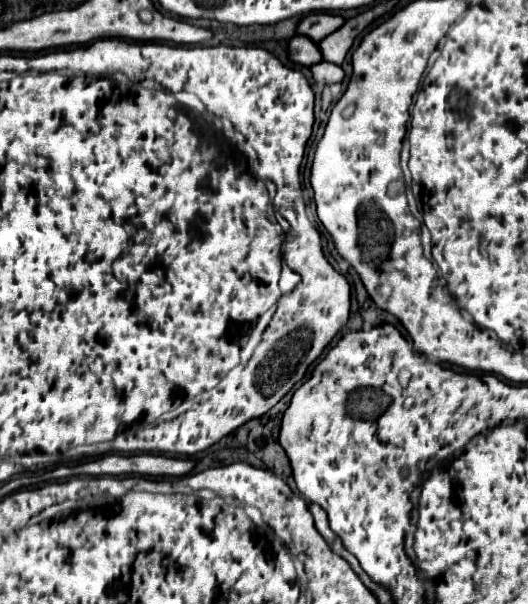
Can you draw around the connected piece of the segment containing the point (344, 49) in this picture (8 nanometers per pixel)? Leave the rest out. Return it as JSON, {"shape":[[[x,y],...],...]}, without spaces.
{"shape":[[[356,17],[348,19],[336,33],[328,35],[326,39],[320,41],[320,51],[322,51],[322,59],[330,61],[334,65],[342,65],[346,53],[350,51],[350,47],[354,45],[354,39],[360,35],[360,27]]]}

